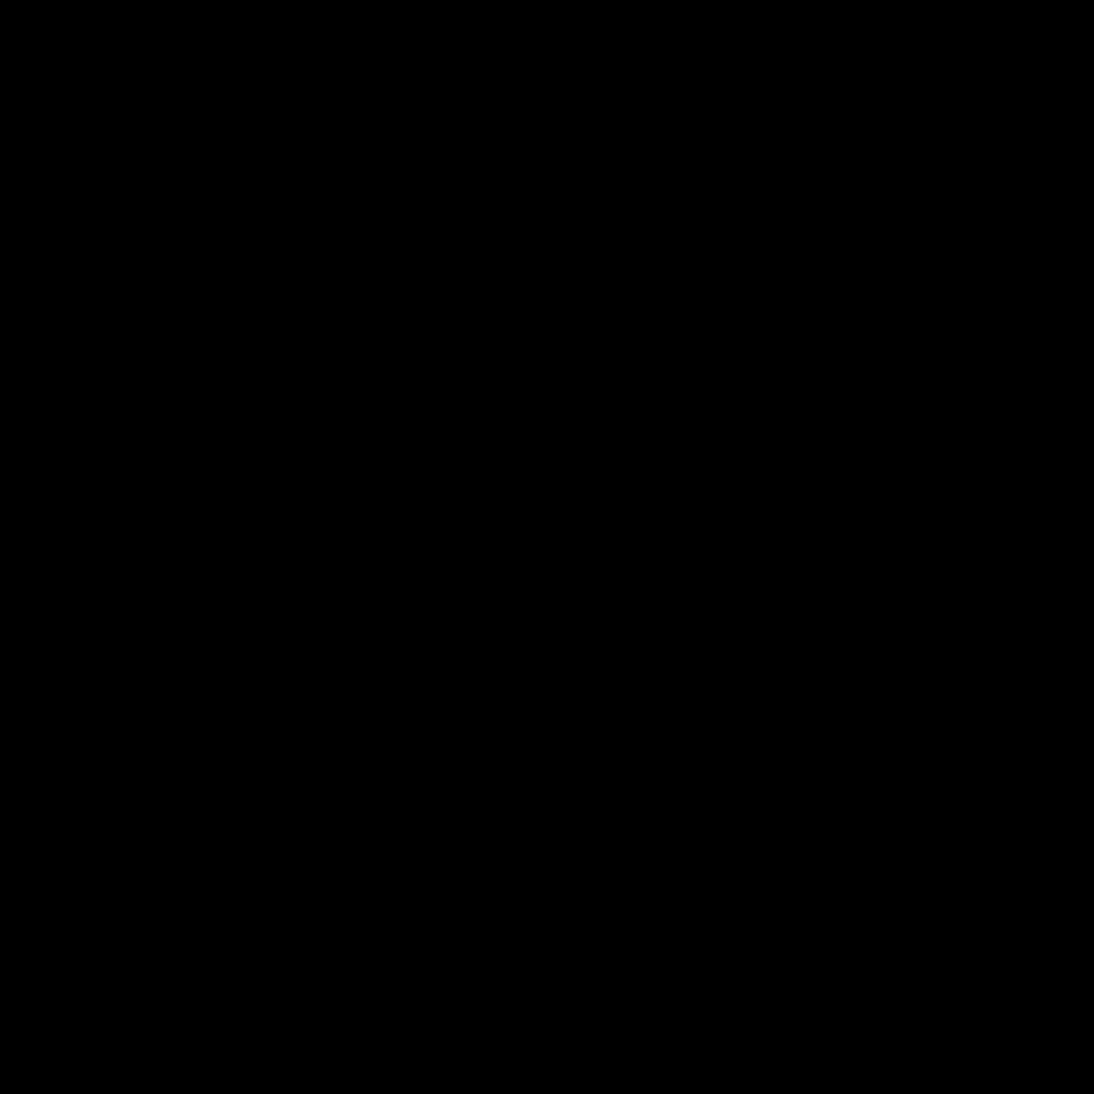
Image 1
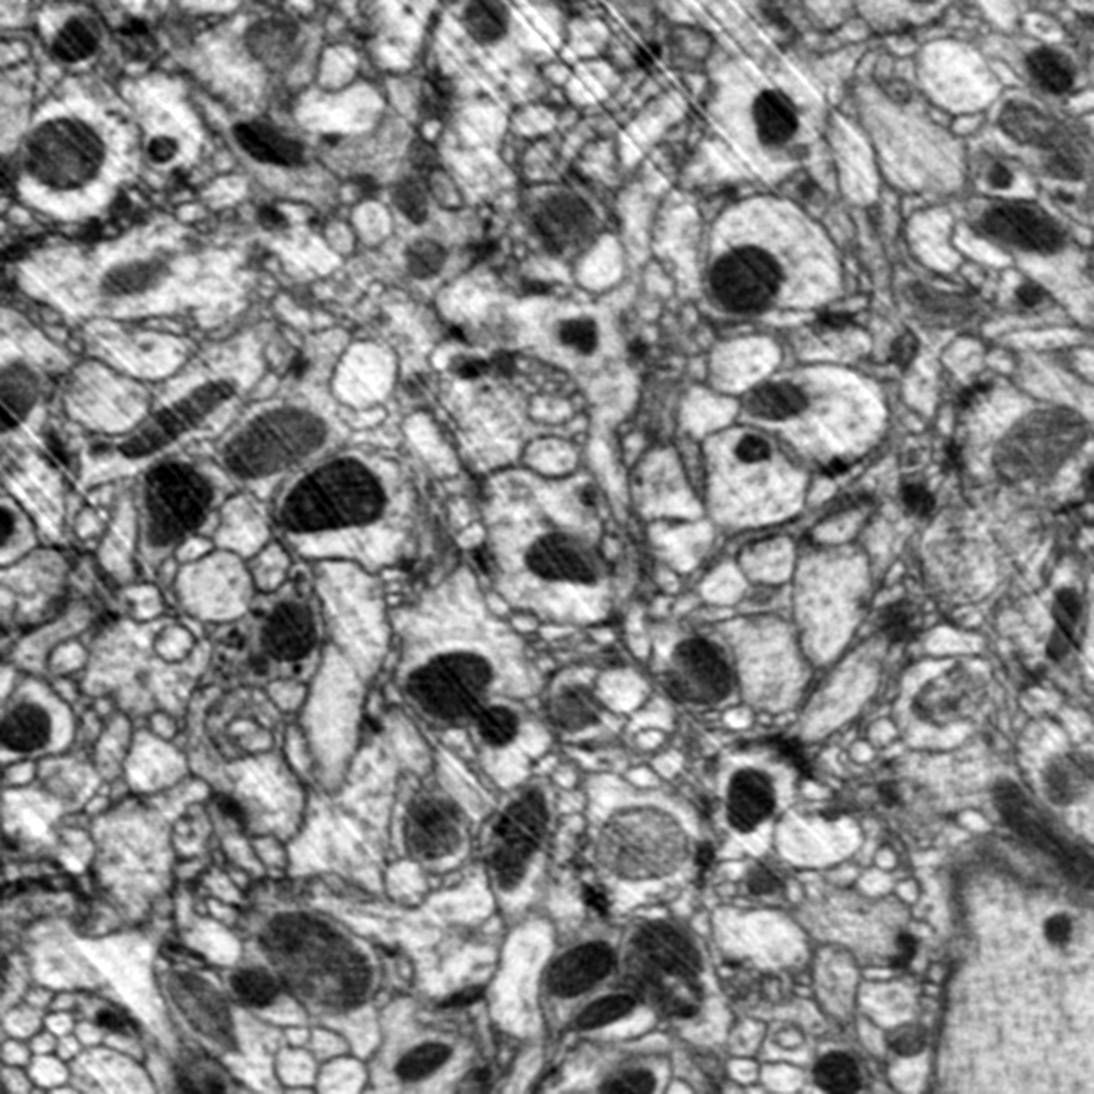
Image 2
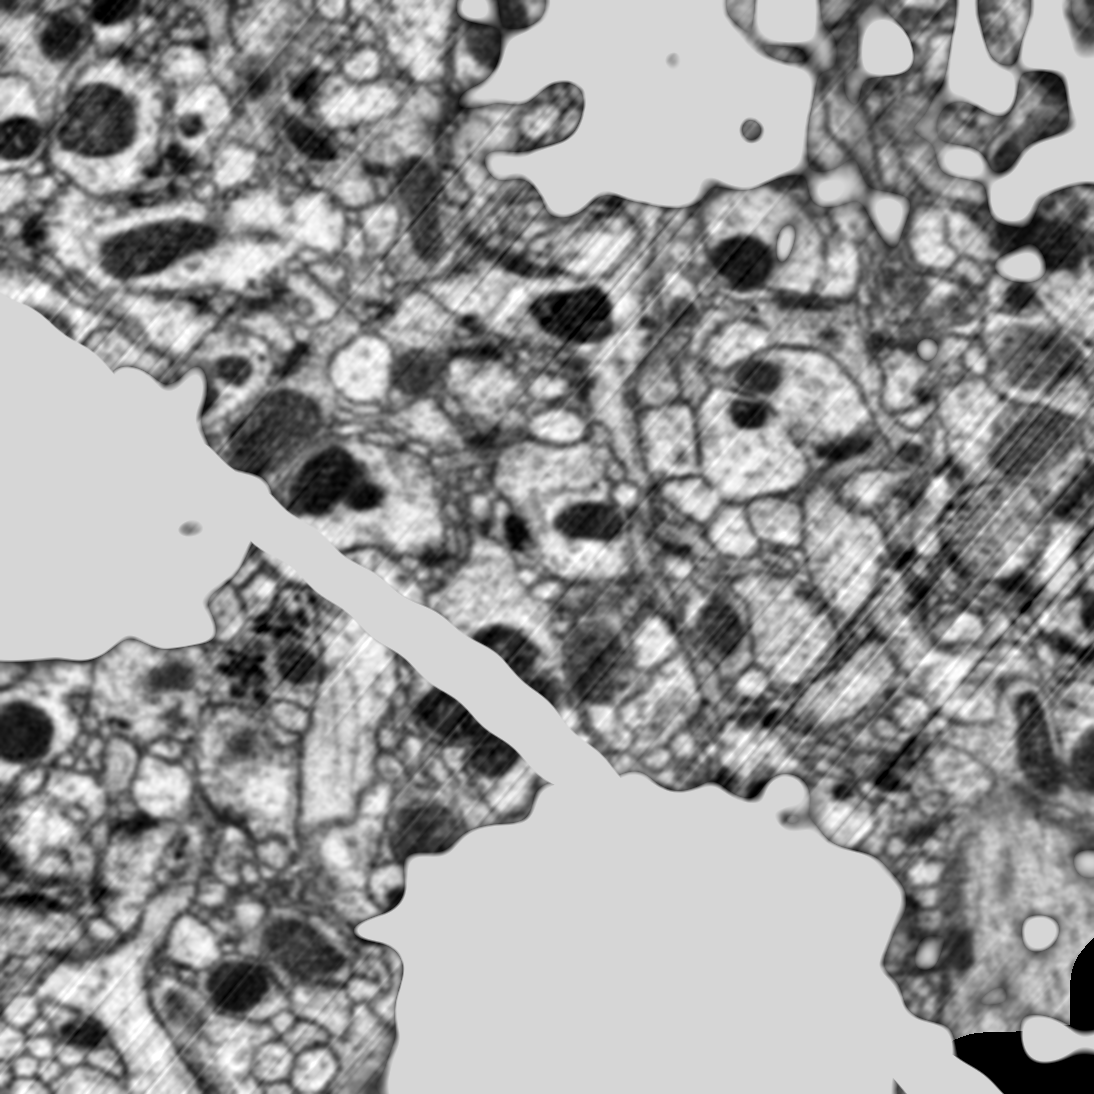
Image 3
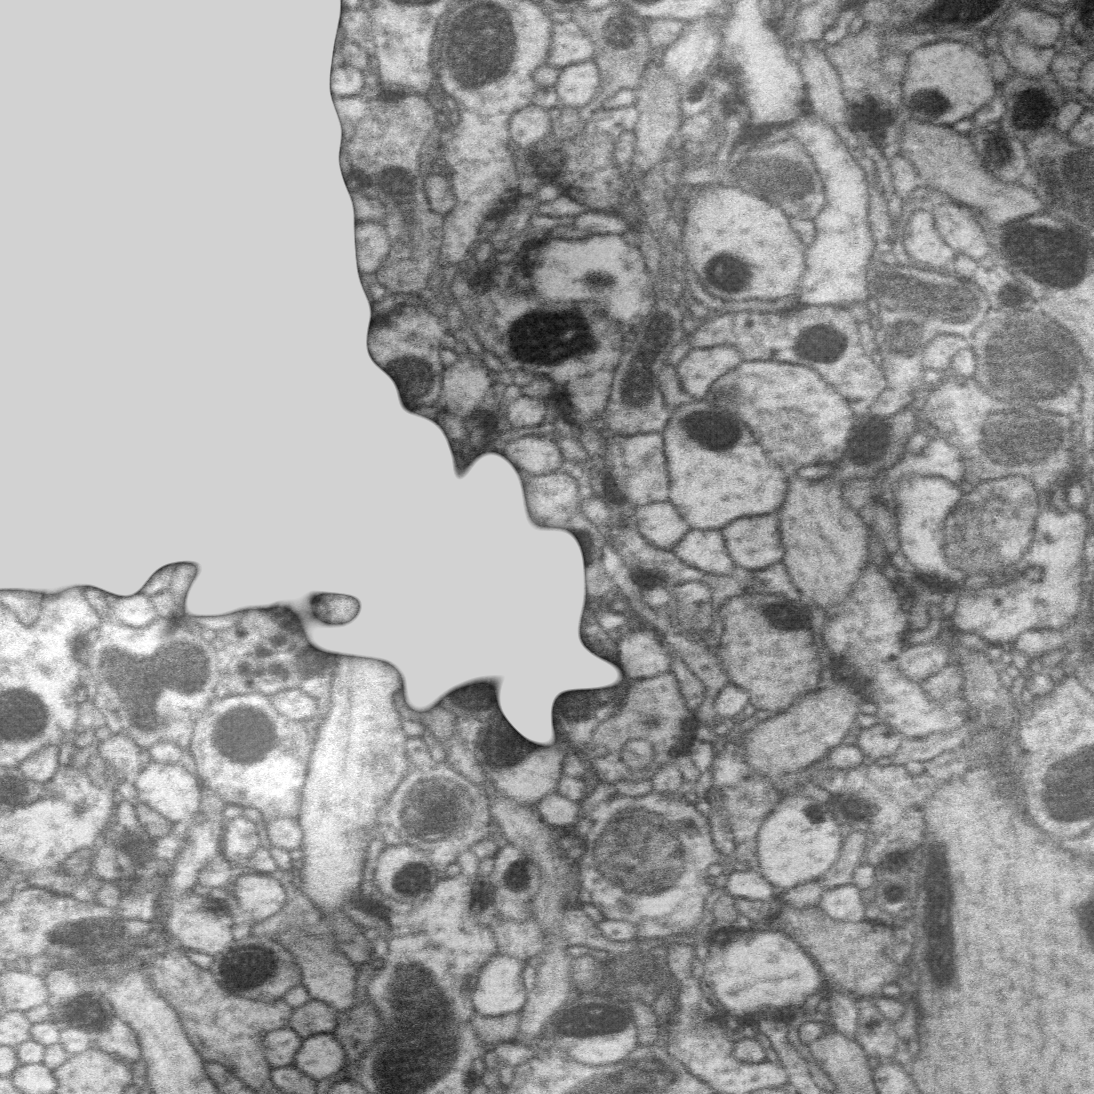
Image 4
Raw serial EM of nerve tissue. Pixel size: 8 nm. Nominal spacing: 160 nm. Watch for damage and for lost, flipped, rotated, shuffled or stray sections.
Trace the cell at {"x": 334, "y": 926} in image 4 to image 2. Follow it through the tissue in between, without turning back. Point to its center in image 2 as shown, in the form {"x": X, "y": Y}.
{"x": 357, "y": 636}

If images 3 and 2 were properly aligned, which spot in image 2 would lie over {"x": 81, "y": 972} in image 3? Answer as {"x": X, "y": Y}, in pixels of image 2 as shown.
{"x": 91, "y": 951}

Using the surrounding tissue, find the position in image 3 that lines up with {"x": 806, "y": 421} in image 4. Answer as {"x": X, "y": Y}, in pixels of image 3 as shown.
{"x": 817, "y": 408}

